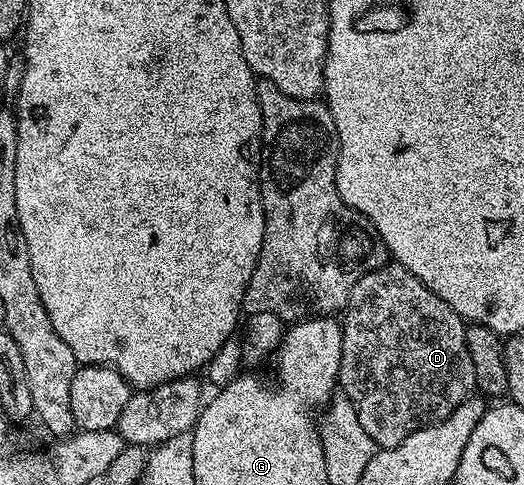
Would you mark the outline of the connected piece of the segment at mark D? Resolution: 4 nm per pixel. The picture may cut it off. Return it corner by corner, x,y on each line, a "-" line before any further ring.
384,264
363,274
357,284
353,284
343,316
338,380
342,397
355,409
361,428
369,432
376,447
399,446
407,434
418,430
432,417
430,414
442,404
443,397
454,388
455,381
465,374
464,319
455,314
441,296
425,288
413,272
398,264

